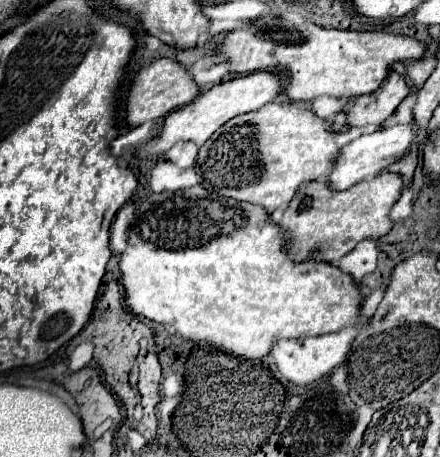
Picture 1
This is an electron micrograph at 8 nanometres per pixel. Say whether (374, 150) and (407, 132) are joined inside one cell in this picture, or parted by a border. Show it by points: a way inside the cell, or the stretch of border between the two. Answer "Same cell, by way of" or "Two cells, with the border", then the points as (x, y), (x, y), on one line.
Same cell, by way of (373, 152), (396, 147)

